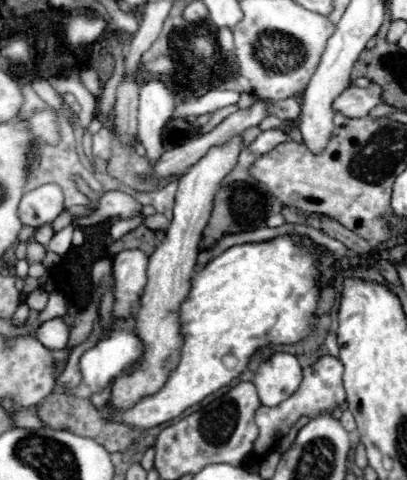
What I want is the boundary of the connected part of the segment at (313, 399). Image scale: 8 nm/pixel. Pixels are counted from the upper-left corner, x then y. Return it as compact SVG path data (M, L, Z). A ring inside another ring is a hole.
M322 357L316 365L304 369L304 381L300 385L300 389L286 401L282 401L282 405L274 407L274 409L268 409L268 407L260 407L255 415L256 425L259 426L259 435L254 443L253 455L262 456L266 453L267 449L270 448L274 442L274 437L281 438L288 433L288 426L292 427L296 423L297 419L300 419L302 415L306 417L318 417L322 413L334 413L336 407L344 405L346 403L346 391L344 391L344 383L342 383L342 375L344 375L344 365L340 359L336 357ZM264 412L267 412L264 413ZM262 413L264 413L262 415ZM276 422L284 422L288 425L279 425L278 431L273 430L276 426Z

